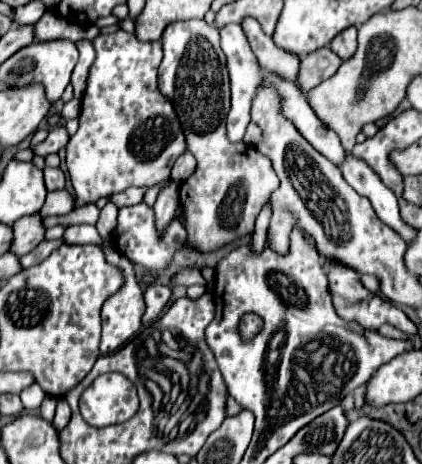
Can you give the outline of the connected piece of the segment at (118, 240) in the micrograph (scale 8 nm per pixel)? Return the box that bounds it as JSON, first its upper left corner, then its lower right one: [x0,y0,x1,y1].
[111,202,187,274]

